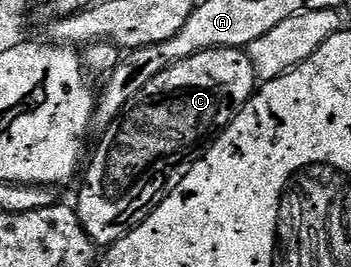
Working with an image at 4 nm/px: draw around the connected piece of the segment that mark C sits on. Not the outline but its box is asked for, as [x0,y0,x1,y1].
[76,48,256,246]

